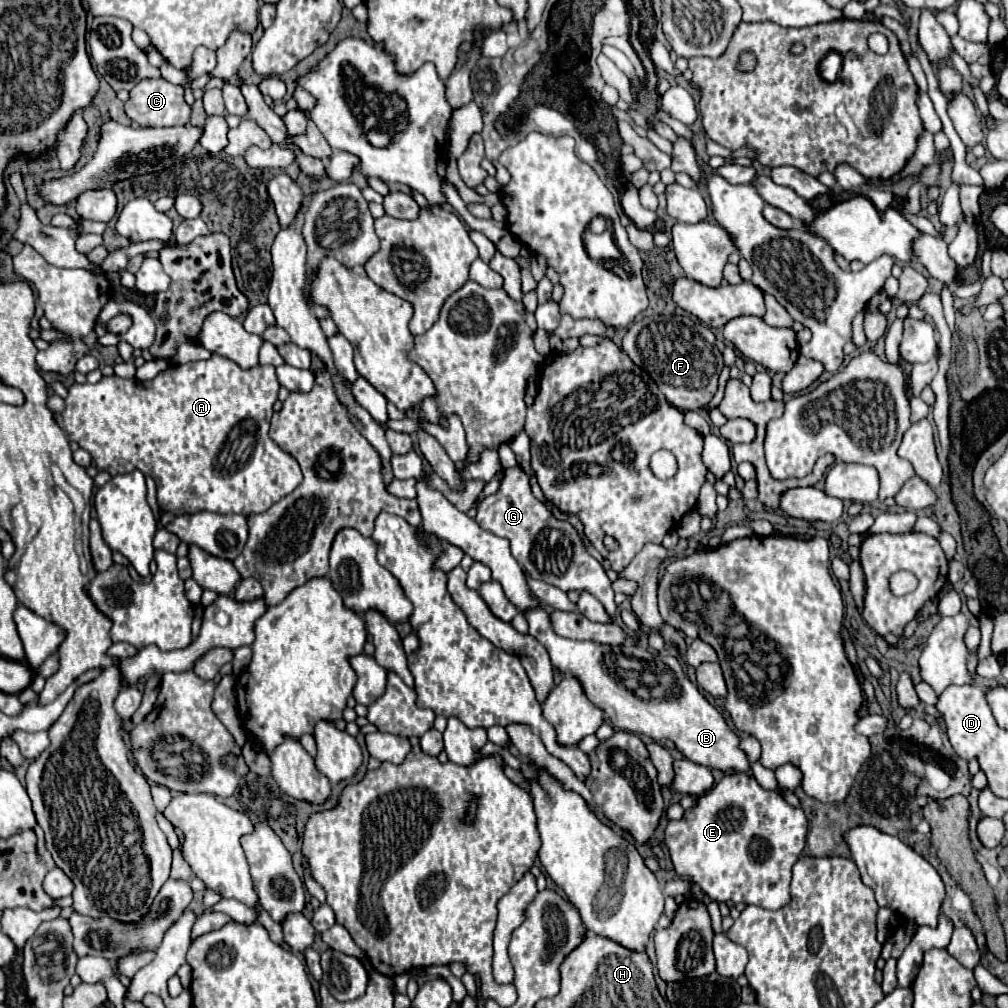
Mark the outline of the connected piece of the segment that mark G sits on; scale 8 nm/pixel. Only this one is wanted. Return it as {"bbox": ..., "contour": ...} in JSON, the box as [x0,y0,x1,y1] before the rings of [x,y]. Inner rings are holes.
{"bbox":[476,467,616,615],"contour":[[[520,467],[506,469],[504,481],[500,483],[498,493],[486,497],[478,505],[476,523],[492,531],[494,535],[506,537],[512,545],[514,559],[528,571],[532,579],[550,583],[562,591],[588,591],[592,593],[610,615],[616,615],[612,581],[608,579],[602,565],[586,551],[578,531],[568,523],[556,519],[534,495],[528,483],[528,477]]]}

